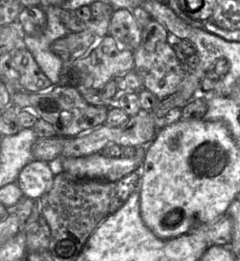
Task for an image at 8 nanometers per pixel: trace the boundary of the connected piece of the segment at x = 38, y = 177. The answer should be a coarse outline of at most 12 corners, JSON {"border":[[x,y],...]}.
{"border":[[34,160],[17,183],[25,197],[41,199],[51,188],[51,163]]}

